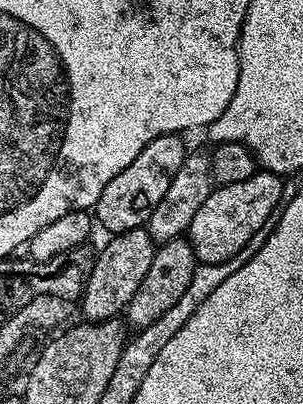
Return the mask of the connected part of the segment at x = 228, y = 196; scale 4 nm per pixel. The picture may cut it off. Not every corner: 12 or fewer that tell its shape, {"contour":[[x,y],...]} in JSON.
{"contour":[[279,174],[216,186],[186,231],[197,263],[248,249],[286,198]]}

